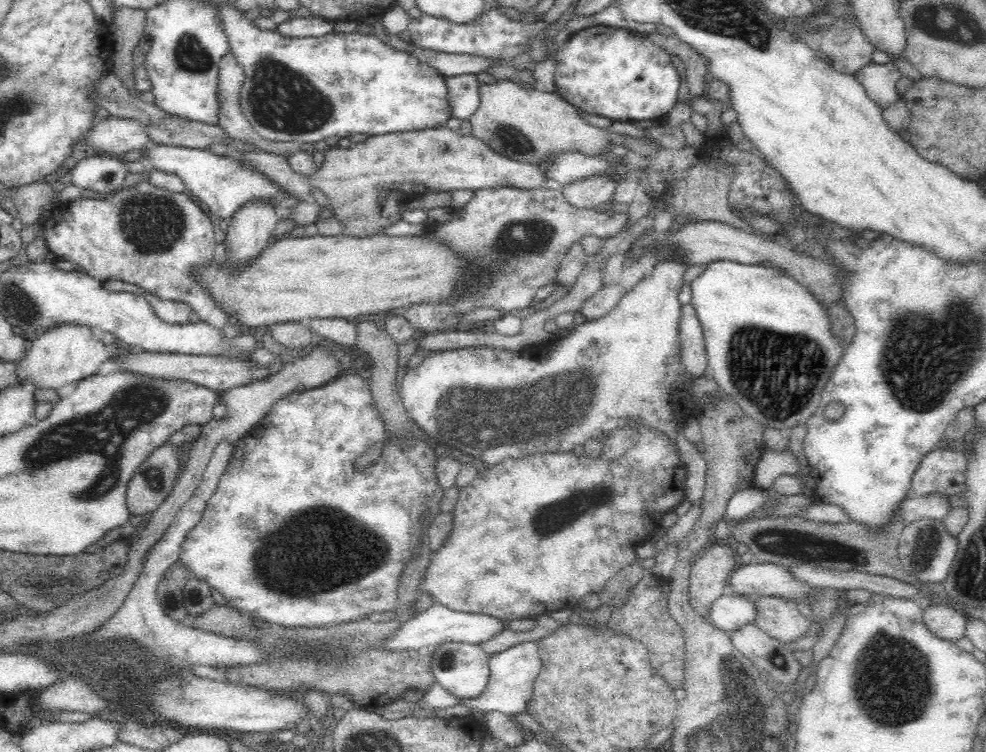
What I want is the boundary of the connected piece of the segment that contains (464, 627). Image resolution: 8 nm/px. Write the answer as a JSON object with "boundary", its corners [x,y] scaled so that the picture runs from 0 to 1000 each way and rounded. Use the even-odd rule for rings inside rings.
{"boundary":[[[440,802],[432,814],[420,819],[404,835],[396,847],[391,847],[388,862],[392,864],[424,864],[439,863],[451,854],[477,855],[486,858],[513,838],[513,826],[503,823],[493,816],[481,816],[480,814],[469,814],[455,811],[453,806]]]}

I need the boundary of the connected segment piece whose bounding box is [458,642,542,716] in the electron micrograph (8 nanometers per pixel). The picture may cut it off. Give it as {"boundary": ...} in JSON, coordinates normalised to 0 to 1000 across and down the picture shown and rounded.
{"boundary":[[[530,854],[500,870],[496,875],[497,896],[491,920],[481,930],[469,928],[465,936],[473,938],[482,952],[488,952],[500,944],[515,952],[535,948],[535,934],[542,920],[542,906],[550,886],[546,866],[545,855]]]}

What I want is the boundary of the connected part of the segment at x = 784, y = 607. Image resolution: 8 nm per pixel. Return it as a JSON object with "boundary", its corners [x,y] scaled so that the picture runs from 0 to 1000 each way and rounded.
{"boundary":[[[769,791],[766,832],[782,848],[803,859],[807,851],[815,850],[823,831],[809,811],[803,798]]]}

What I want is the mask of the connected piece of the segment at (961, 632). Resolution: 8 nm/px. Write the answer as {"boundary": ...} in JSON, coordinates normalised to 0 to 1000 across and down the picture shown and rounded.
{"boundary":[[[941,803],[936,824],[945,843],[959,852],[970,854],[979,846],[980,822],[963,806]]]}

